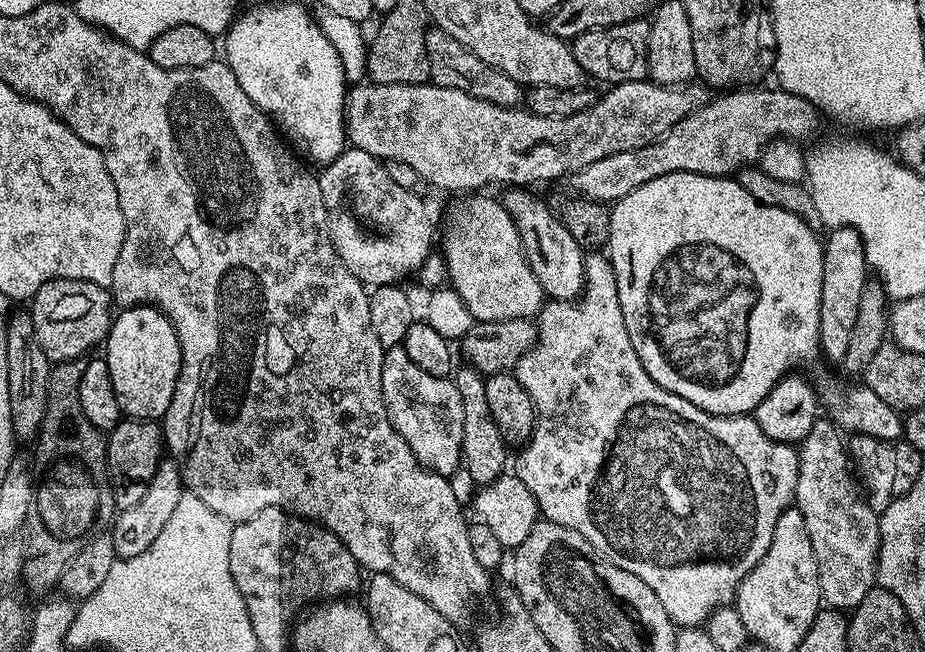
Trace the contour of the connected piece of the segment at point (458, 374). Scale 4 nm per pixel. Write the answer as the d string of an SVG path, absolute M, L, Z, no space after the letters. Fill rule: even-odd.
M471 366L463 367L457 367L454 372L456 389L458 394L462 394L462 468L465 473L468 471L470 479L477 480L477 485L485 486L506 472L510 464L510 448L494 422L494 414L490 414L490 405L486 402L485 373Z

